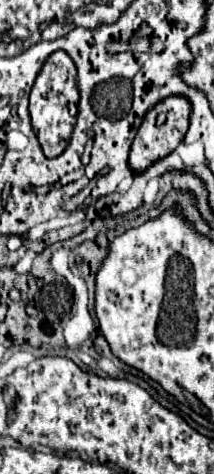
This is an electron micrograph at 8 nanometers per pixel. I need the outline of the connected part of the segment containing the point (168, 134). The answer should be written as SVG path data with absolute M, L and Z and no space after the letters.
M182 96L166 98L158 106L154 106L154 110L150 110L146 114L146 118L144 118L142 126L138 128L138 134L132 142L132 150L130 150L130 158L128 158L130 170L144 172L148 166L166 158L170 152L174 152L182 144L184 134L188 130L188 116L190 116L190 102Z

